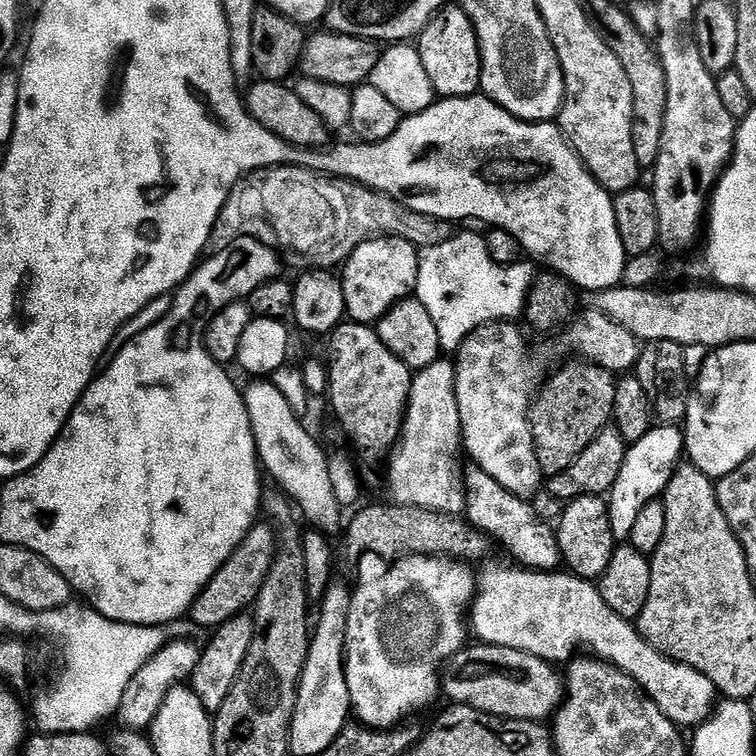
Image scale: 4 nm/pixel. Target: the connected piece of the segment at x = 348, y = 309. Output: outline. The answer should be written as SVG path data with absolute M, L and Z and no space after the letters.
M380 236L358 246L342 265L344 310L349 321L375 325L397 303L415 293L420 252L410 242L393 236Z

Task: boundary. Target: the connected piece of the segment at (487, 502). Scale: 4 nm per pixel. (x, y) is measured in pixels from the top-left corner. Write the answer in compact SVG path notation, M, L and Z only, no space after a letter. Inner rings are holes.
M468 466L462 472L462 492L464 488L464 508L466 518L478 530L482 530L495 541L504 543L504 548L513 556L517 565L532 570L537 567L536 560L528 553L528 540L532 544L540 544L544 539L549 539L550 528L536 517L536 512L531 508L527 499L499 488L494 478L478 467ZM468 511L468 512L467 512Z

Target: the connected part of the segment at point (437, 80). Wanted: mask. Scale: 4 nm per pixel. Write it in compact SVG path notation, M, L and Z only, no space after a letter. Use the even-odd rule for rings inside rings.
M449 3L433 16L418 37L418 47L422 66L426 66L426 74L430 74L437 97L474 96L481 91L480 43L472 19L459 3Z

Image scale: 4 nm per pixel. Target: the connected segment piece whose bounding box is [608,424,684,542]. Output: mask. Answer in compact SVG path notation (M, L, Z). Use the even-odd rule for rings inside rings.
M658 424L651 427L645 436L634 442L625 453L622 470L608 494L608 517L612 536L618 542L629 541L629 532L644 505L659 499L664 488L672 480L673 470L681 463L684 454L683 429L676 424Z

